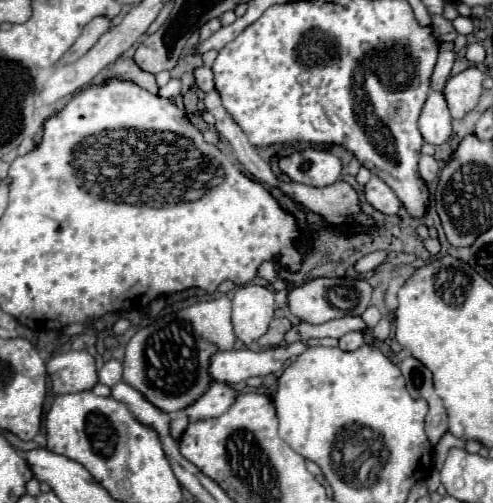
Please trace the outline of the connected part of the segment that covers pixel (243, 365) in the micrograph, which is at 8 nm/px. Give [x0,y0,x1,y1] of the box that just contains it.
[207,342,307,386]

